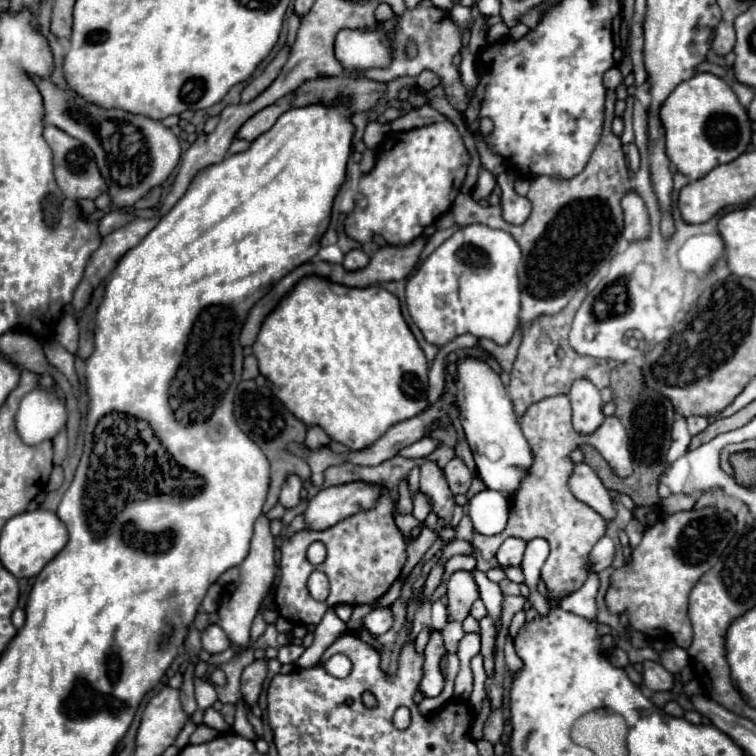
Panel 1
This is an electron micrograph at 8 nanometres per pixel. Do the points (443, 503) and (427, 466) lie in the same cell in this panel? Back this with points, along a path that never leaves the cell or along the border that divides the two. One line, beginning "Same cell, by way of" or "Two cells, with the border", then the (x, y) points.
Same cell, by way of (433, 485)

